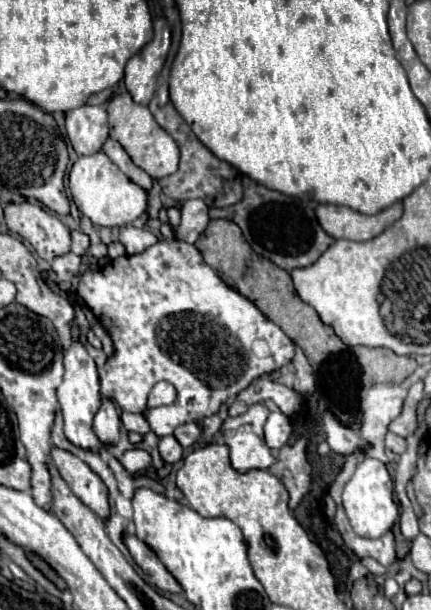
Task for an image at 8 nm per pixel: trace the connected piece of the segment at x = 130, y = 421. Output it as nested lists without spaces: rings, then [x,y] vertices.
[[[122,413],[120,419],[122,419],[122,425],[128,431],[136,431],[136,433],[142,433],[142,435],[146,435],[146,433],[151,431],[146,419],[142,415],[138,415],[138,413]]]

